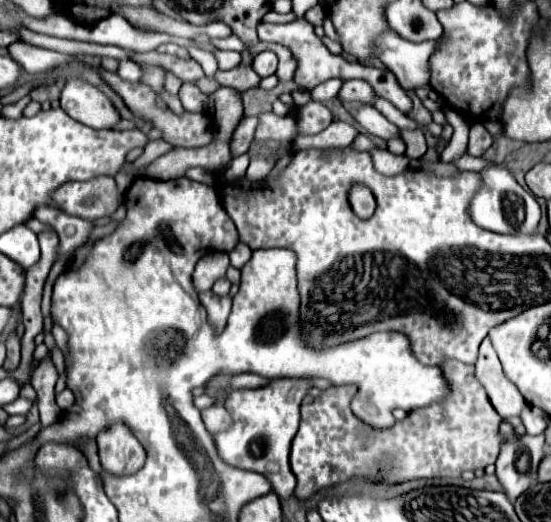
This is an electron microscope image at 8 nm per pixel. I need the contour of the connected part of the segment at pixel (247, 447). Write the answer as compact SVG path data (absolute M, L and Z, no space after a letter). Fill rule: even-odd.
M279 378L271 380L271 384L265 388L231 392L225 400L225 410L231 414L233 424L231 428L213 436L217 454L225 464L267 476L273 492L285 500L291 498L295 490L295 476L289 468L289 448L301 420L299 406L309 388L309 380L305 378ZM271 460L279 464L277 474L267 474L265 470L267 462Z

